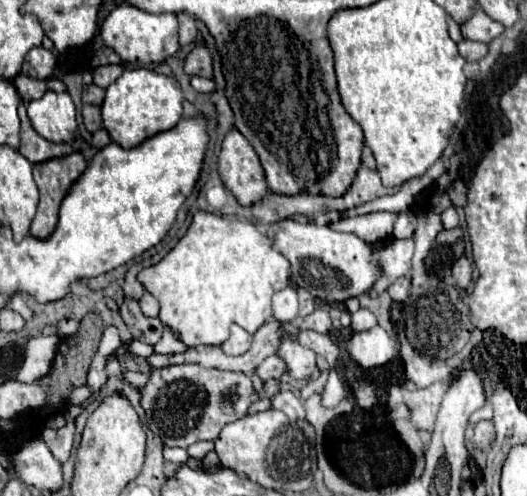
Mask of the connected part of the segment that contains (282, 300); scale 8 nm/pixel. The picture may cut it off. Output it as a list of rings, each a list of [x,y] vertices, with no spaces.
[[[285,287],[273,295],[273,317],[279,321],[295,321],[299,311],[297,291],[293,287]]]

